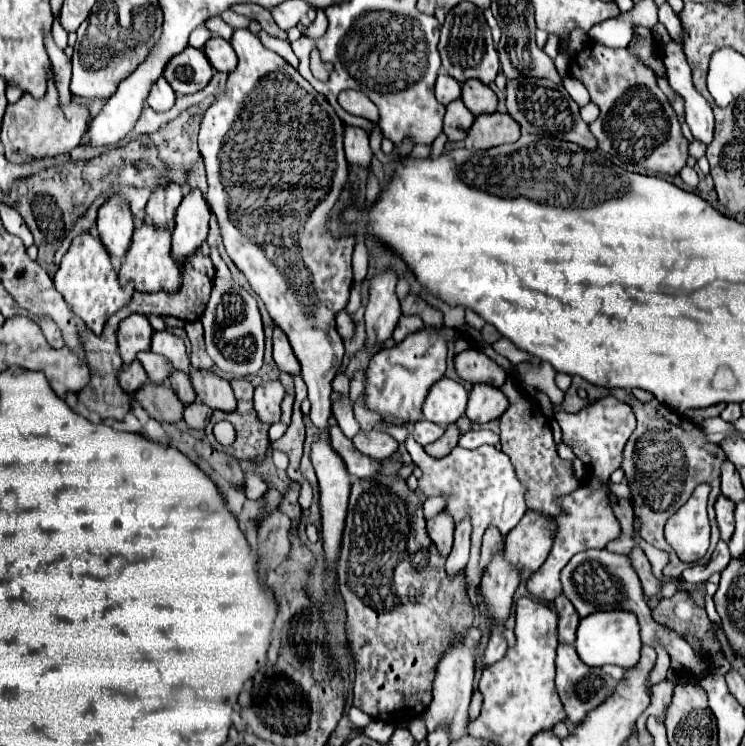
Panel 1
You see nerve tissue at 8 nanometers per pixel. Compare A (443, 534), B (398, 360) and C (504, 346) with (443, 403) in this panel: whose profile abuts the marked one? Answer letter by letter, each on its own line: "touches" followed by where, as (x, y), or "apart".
A: apart
B: touches (427, 395)
C: apart

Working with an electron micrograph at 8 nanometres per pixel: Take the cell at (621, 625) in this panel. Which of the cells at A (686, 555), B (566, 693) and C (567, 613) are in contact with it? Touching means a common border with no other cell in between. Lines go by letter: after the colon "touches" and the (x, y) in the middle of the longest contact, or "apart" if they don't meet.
A: apart
B: touches (582, 660)
C: touches (575, 631)

